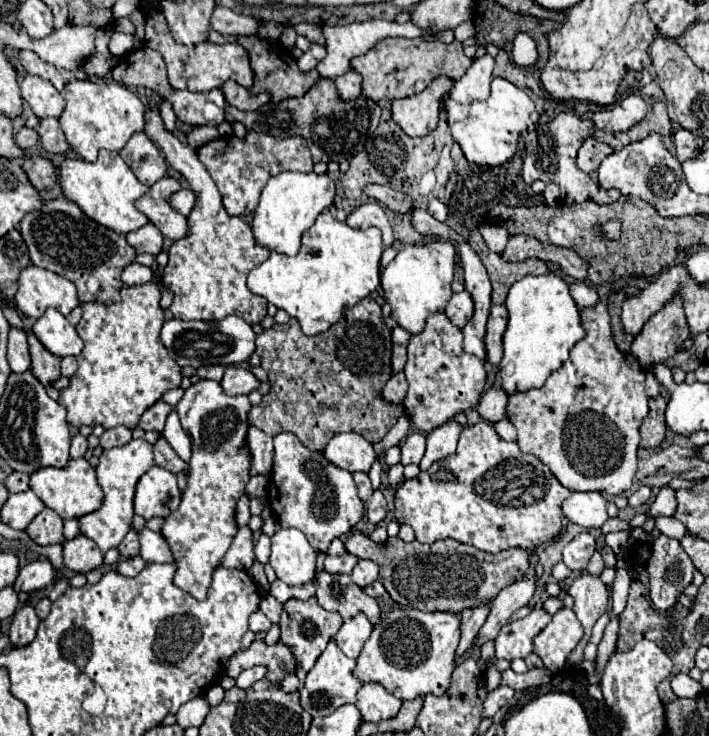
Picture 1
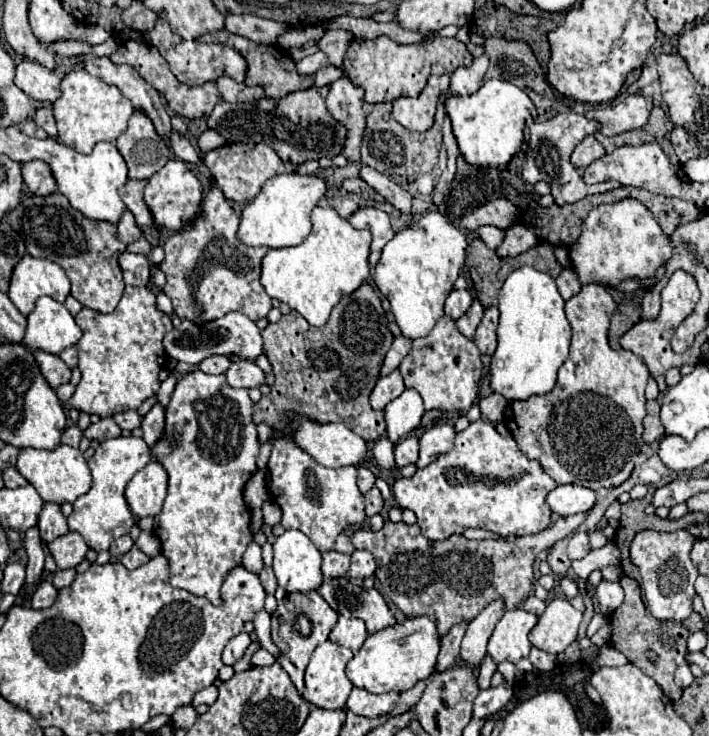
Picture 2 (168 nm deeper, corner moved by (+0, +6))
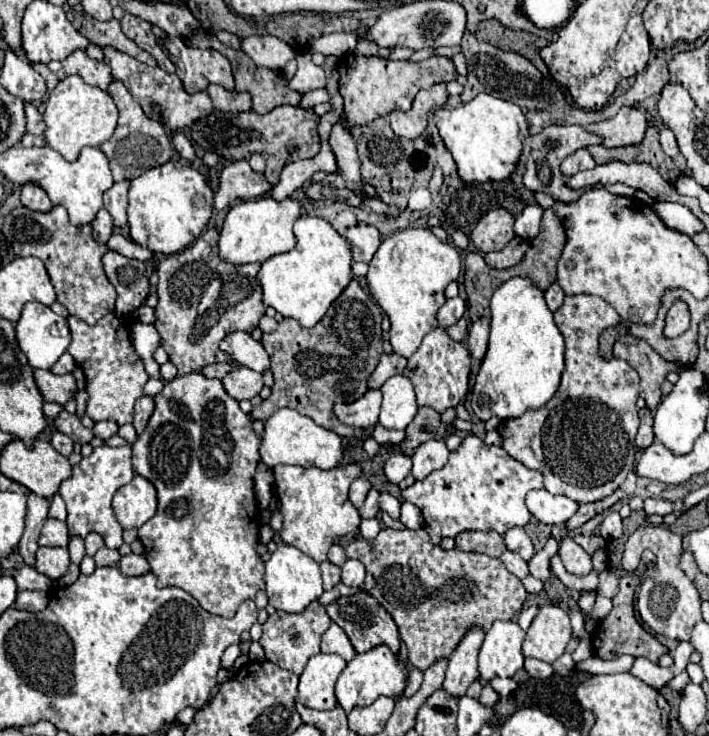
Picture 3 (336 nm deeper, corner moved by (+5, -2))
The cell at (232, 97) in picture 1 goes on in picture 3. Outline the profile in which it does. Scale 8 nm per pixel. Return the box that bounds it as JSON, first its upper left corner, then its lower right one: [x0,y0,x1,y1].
[207,85,251,113]

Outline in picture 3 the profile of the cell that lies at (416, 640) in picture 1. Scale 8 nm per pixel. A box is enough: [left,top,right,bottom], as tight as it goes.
[335,645,407,713]

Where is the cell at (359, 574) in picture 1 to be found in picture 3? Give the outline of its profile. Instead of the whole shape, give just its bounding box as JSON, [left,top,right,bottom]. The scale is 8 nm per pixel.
[341,559,365,587]

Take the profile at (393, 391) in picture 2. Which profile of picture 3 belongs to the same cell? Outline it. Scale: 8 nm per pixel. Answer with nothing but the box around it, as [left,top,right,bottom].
[333,389,381,429]

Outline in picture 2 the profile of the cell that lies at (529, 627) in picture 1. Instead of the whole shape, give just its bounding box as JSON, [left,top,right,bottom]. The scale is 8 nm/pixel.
[488,607,538,663]

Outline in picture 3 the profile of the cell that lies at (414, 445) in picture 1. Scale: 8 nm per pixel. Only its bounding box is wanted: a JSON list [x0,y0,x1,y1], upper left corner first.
[383,453,411,483]

